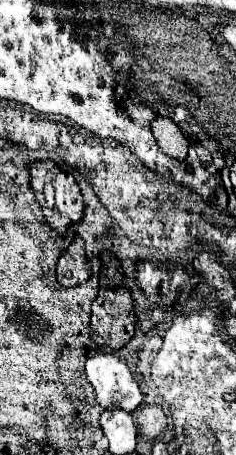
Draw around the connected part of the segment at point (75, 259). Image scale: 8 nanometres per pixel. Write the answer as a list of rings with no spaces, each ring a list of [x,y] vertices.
[[[75,237],[69,249],[57,261],[57,281],[63,287],[75,287],[91,277],[91,265],[85,255],[85,243]]]

